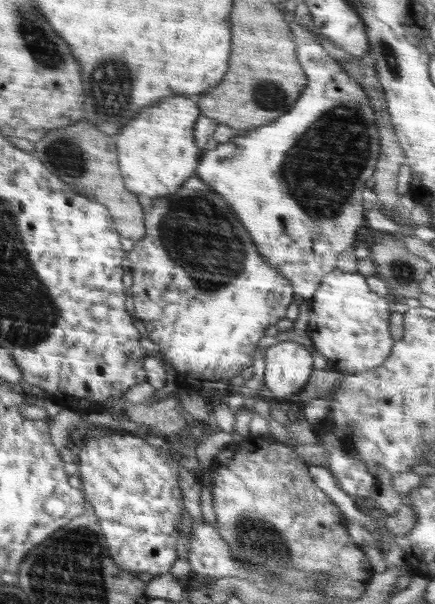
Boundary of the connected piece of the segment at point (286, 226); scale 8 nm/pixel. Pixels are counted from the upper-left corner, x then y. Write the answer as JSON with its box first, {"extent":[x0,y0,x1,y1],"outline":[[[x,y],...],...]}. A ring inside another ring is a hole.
{"extent":[195,21,379,301],"outline":[[[291,21],[289,27],[293,42],[295,42],[297,59],[301,63],[303,72],[307,77],[307,85],[301,91],[297,101],[295,101],[295,106],[289,110],[289,114],[283,114],[275,122],[261,126],[261,128],[254,128],[249,131],[249,134],[239,134],[235,138],[231,138],[229,142],[217,145],[215,148],[204,149],[198,160],[195,173],[216,194],[225,198],[225,202],[229,204],[229,207],[233,208],[235,214],[239,214],[239,221],[249,231],[251,241],[257,245],[259,255],[267,260],[267,263],[271,263],[283,277],[291,281],[294,294],[299,294],[305,298],[305,301],[310,301],[325,275],[337,268],[337,257],[342,252],[352,250],[355,247],[357,230],[364,224],[366,214],[366,210],[363,209],[362,205],[364,201],[362,191],[366,188],[365,182],[373,176],[377,158],[379,158],[379,131],[377,131],[377,125],[375,125],[375,111],[373,111],[373,107],[371,107],[369,102],[369,95],[363,91],[361,83],[357,79],[353,79],[352,75],[349,75],[347,66],[343,62],[331,58],[328,52],[322,48],[317,36],[305,26],[301,26],[296,21]]]}

